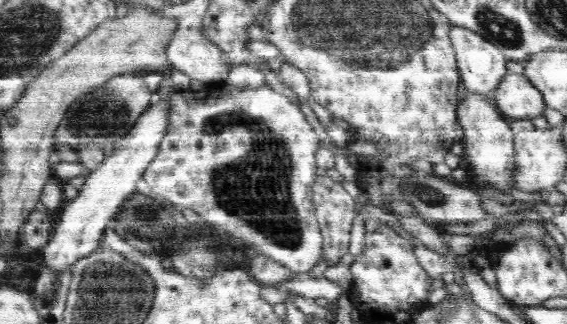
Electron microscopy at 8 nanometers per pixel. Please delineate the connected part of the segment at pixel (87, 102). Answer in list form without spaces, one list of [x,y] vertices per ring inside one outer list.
[[[125,73],[113,76],[99,88],[78,97],[68,107],[53,137],[53,147],[61,142],[62,145],[73,149],[79,144],[93,141],[93,137],[101,138],[101,135],[107,133],[113,133],[114,138],[119,138],[127,134],[128,129],[135,125],[135,121],[143,115],[143,111],[149,107],[154,97],[154,91],[149,89],[141,74]]]

